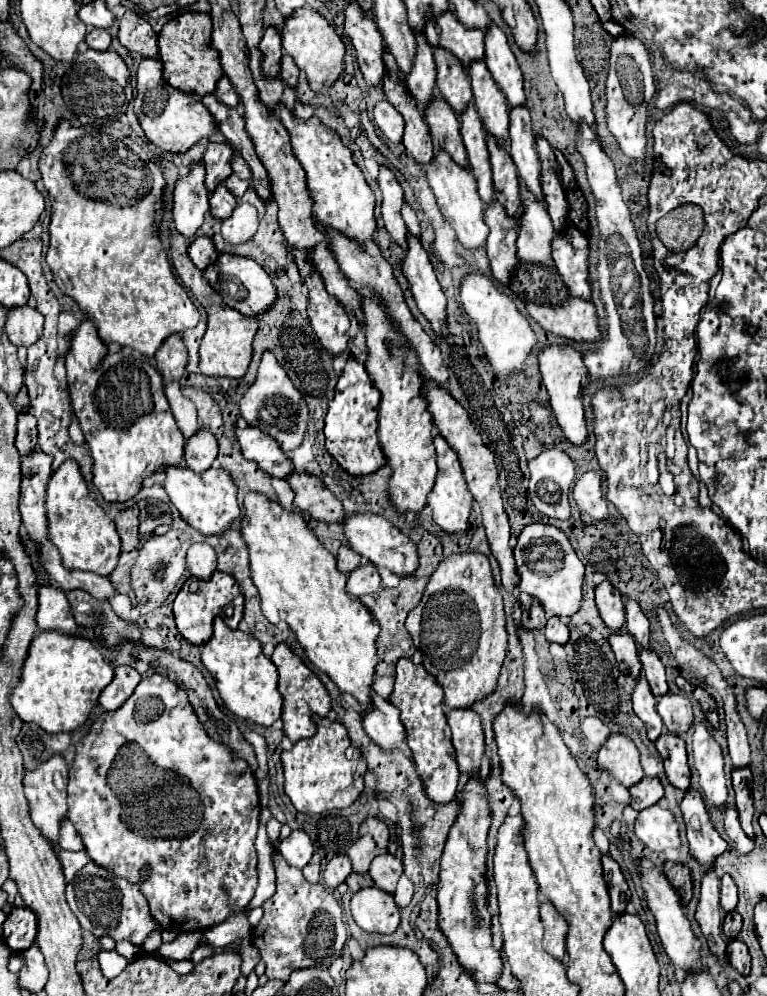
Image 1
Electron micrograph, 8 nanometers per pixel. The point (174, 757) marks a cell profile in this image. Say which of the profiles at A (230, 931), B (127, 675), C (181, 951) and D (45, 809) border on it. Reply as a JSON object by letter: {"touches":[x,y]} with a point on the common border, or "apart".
{"A":{"touches":[225,920]},"B":{"touches":[126,699]},"C":{"touches":[190,931]},"D":{"touches":[66,793]}}

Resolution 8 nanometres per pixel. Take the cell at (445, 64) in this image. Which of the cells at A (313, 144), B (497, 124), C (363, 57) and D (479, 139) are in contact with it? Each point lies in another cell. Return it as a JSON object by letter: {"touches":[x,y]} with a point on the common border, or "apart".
{"A":"apart","B":{"touches":[470,85]},"C":"apart","D":{"touches":[467,108]}}

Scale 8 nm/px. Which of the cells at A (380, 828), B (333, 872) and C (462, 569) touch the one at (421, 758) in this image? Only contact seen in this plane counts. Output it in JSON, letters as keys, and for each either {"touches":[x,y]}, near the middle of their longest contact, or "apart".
{"A":"apart","B":"apart","C":{"touches":[438,682]}}

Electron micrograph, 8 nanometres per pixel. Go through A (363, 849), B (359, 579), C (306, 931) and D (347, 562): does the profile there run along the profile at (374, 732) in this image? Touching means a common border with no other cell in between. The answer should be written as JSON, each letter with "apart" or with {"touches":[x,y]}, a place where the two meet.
{"A":"apart","B":{"touches":[348,591]},"C":"apart","D":{"touches":[339,568]}}

